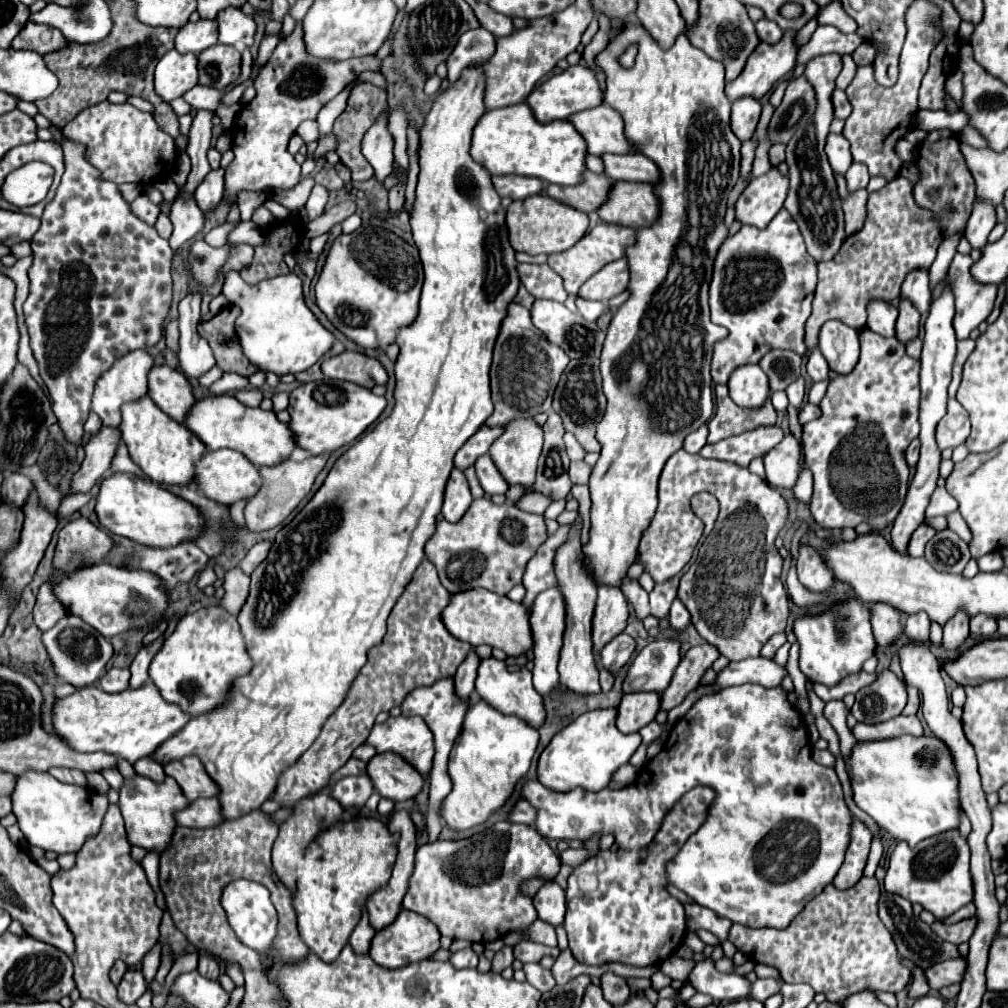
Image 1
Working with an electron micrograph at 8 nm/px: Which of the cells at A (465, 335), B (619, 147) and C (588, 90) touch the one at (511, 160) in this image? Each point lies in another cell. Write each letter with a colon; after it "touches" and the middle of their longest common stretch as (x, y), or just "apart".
A: touches (470, 148)
B: touches (579, 132)
C: touches (538, 119)

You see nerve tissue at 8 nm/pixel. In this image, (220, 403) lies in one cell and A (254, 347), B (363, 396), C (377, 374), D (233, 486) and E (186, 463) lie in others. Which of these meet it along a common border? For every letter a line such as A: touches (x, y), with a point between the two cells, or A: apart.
A: apart
B: touches (294, 433)
C: apart
D: touches (236, 451)
E: touches (196, 436)

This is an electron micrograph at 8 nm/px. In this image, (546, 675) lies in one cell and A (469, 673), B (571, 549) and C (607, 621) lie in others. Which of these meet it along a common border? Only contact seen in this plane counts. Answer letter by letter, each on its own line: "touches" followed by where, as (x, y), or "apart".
A: apart
B: touches (563, 634)
C: apart

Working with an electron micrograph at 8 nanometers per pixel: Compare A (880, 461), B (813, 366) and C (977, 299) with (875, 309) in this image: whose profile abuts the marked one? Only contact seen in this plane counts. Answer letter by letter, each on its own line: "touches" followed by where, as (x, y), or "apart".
A: touches (879, 333)
B: apart
C: apart

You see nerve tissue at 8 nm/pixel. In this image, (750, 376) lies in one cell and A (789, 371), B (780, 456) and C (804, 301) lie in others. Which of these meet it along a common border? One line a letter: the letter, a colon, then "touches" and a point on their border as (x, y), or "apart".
A: touches (766, 377)
B: apart
C: touches (737, 367)

